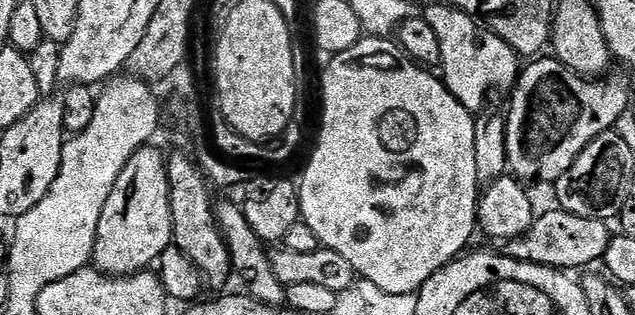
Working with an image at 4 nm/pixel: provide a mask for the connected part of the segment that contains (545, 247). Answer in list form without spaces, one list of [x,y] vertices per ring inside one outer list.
[[[553,210],[544,212],[535,217],[526,230],[513,240],[503,241],[503,255],[514,258],[518,262],[527,264],[544,264],[548,268],[559,268],[561,270],[573,270],[572,268],[584,268],[587,264],[603,261],[606,254],[606,246],[610,246],[614,235],[613,229],[598,218],[578,218],[578,214],[570,214]]]

